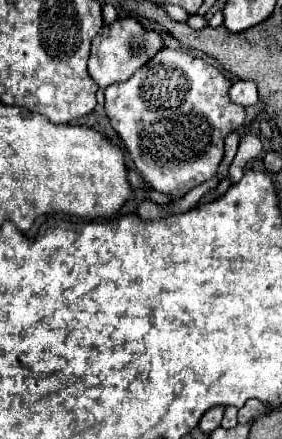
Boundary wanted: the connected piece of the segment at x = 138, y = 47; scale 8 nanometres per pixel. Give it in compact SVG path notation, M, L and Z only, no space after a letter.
M117 18L113 24L105 24L91 42L91 56L89 56L89 76L95 84L105 90L115 82L129 80L135 70L139 70L149 58L155 56L163 48L161 36L153 30L145 30L135 18Z

